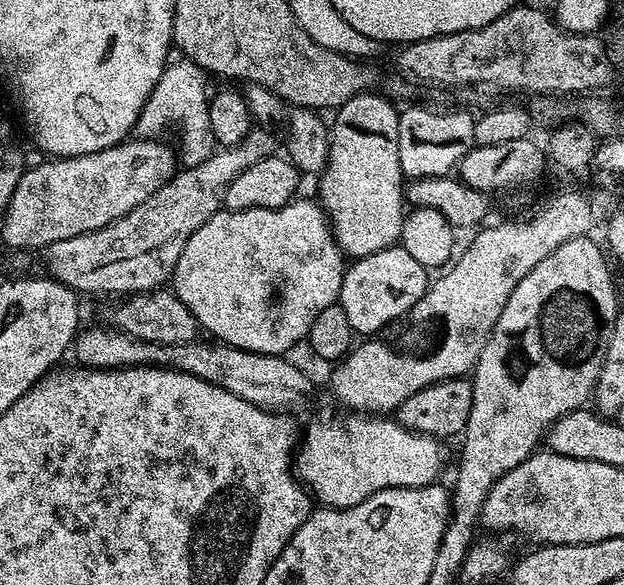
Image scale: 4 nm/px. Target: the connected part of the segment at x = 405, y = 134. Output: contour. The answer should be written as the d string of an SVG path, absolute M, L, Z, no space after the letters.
M412 106L409 110L406 108L400 110L400 123L398 124L398 160L400 167L404 173L405 179L415 180L418 178L443 178L451 175L453 171L460 165L460 161L466 156L466 152L470 152L473 146L476 145L476 118L473 115L468 115L464 110L456 110L451 114L448 110L423 110L420 106Z

